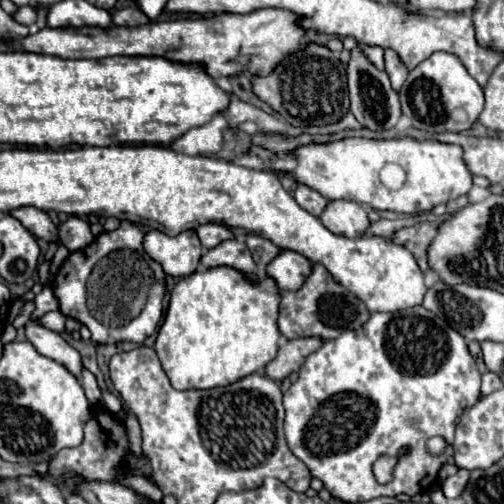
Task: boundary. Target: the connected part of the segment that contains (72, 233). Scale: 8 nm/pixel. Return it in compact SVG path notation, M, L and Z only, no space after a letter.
M69 216L61 226L59 226L59 240L69 252L77 252L87 248L95 236L89 230L89 224L81 220L79 216Z

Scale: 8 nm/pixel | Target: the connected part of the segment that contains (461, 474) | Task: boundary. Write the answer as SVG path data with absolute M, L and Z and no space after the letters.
M459 470L455 476L449 476L449 478L441 484L441 490L443 490L443 494L445 494L449 500L451 500L451 498L457 498L457 496L461 496L467 480L469 480L469 470Z

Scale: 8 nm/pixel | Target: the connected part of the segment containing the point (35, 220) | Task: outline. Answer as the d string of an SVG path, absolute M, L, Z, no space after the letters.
M23 206L23 208L17 208L17 210L11 210L7 212L11 214L13 218L17 218L29 232L33 232L37 238L43 238L47 242L55 240L57 238L57 228L55 224L51 222L51 218L39 210L39 208L33 208L33 206Z

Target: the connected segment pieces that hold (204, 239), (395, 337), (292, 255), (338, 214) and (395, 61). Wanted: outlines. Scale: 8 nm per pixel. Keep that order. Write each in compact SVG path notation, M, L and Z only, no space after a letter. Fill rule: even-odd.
M203 224L203 226L199 226L195 232L197 232L197 236L199 236L199 240L201 240L201 244L203 244L205 250L209 250L209 248L221 244L223 240L233 238L231 230L223 228L221 224Z
M423 306L393 314L375 312L363 328L343 332L339 338L323 342L323 346L305 360L297 382L291 384L283 398L287 410L285 438L291 452L305 462L311 476L319 478L333 498L363 502L377 496L415 496L433 486L439 468L453 454L451 444L455 428L461 414L479 400L479 386L481 374L467 350L465 338L443 318ZM433 436L441 436L447 442L445 452L439 456L433 456L427 450L427 440ZM379 456L397 458L393 482L385 486L377 484L371 472L371 466Z
M283 250L267 266L267 276L271 276L283 292L295 292L305 284L311 270L313 270L313 264L303 254Z
M331 200L321 216L321 222L333 234L347 238L359 238L371 224L361 204L351 200Z
M391 48L385 50L385 70L389 74L393 90L399 90L403 86L403 80L407 78L409 72L407 72L407 68L403 66L403 62L399 60L399 56Z

